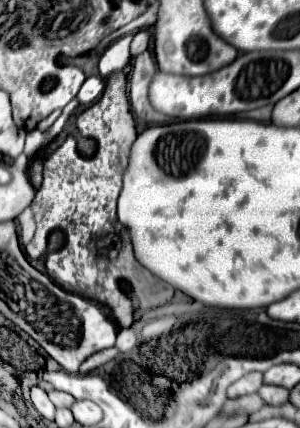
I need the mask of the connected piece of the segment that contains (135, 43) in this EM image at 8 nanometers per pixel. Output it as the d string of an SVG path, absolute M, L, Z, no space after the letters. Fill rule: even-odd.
M139 31L135 33L133 41L131 41L131 59L135 59L139 53L143 53L147 49L147 43L149 41L149 31Z

